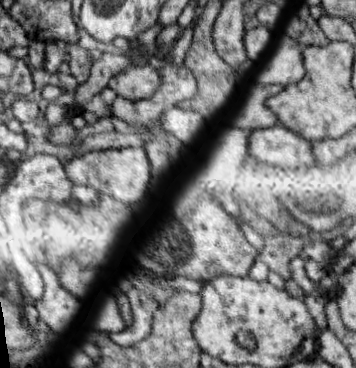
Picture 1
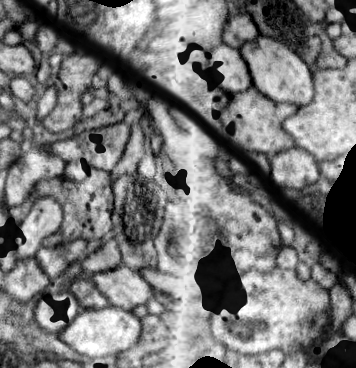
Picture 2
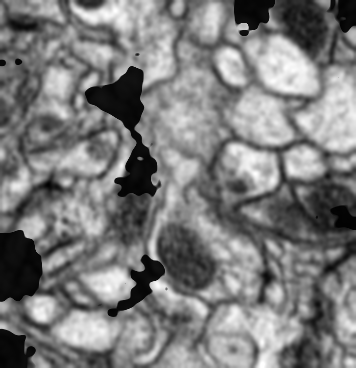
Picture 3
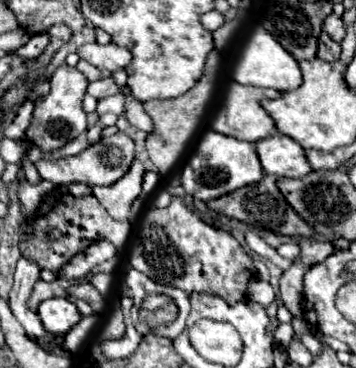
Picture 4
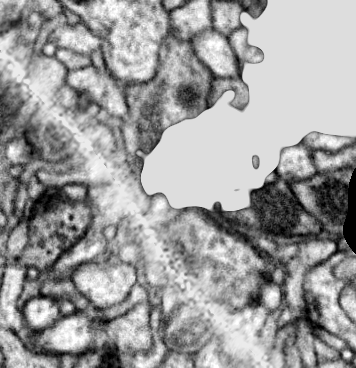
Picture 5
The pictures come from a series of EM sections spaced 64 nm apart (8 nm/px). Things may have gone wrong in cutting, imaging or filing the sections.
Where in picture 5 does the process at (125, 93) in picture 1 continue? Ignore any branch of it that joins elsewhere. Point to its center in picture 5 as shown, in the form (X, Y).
(78, 38)

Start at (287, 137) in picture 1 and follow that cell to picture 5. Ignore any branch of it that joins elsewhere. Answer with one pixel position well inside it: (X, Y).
(291, 160)

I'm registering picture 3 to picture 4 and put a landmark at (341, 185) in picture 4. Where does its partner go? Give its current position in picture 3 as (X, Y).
(353, 190)

